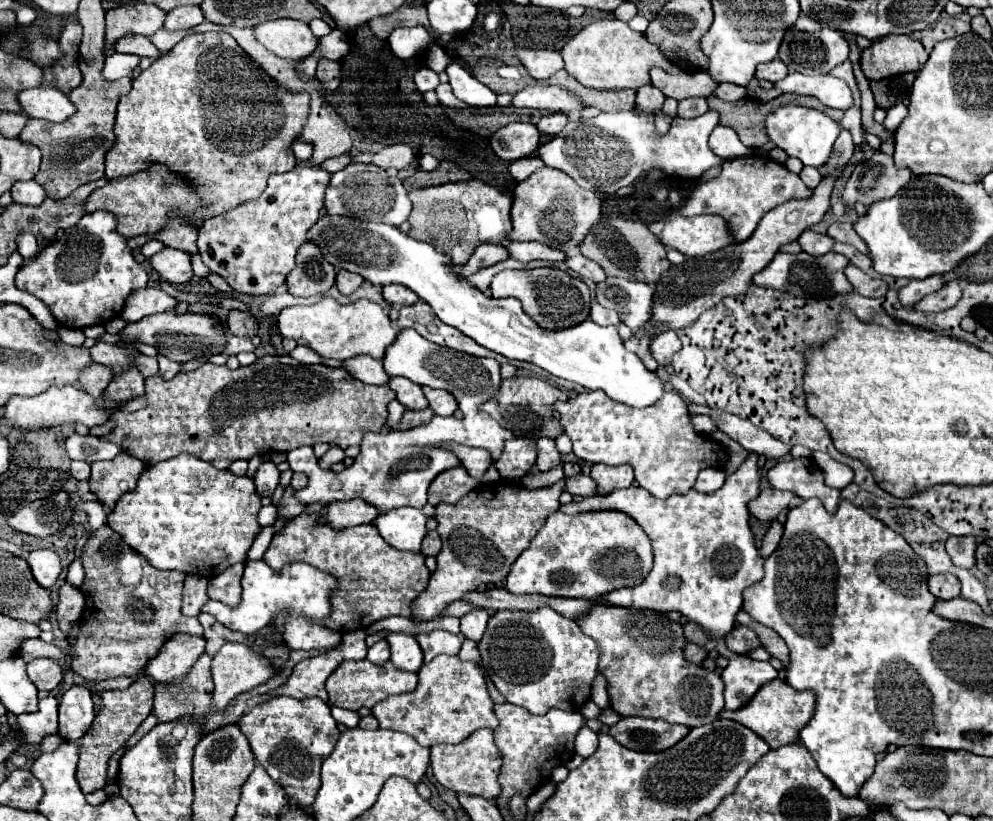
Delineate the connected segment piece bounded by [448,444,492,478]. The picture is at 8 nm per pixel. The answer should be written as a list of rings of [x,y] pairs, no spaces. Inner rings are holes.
[[[448,444],[448,450],[452,450],[460,458],[462,466],[474,478],[482,478],[484,472],[492,466],[492,456],[482,448],[468,448],[468,446],[460,446],[460,444]]]

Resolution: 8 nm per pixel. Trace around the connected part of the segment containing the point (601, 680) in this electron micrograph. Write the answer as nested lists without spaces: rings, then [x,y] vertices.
[[[598,674],[598,678],[592,680],[592,694],[590,694],[590,700],[596,702],[600,708],[606,708],[610,706],[610,698],[608,698],[608,692],[606,692],[606,678]]]

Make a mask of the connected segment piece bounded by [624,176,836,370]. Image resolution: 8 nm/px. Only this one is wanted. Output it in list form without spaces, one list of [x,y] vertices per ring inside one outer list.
[[[834,176],[824,178],[820,182],[820,186],[814,190],[812,198],[790,200],[790,202],[780,204],[774,210],[770,210],[758,222],[758,228],[754,230],[750,240],[738,242],[738,244],[730,244],[726,248],[720,248],[720,250],[716,250],[712,254],[706,254],[706,256],[700,256],[700,258],[688,258],[680,266],[670,266],[660,276],[660,280],[656,282],[652,318],[648,320],[648,326],[644,326],[644,330],[638,330],[632,338],[624,340],[624,346],[630,352],[634,352],[636,356],[640,356],[648,370],[656,370],[658,362],[654,360],[654,356],[650,352],[650,344],[652,344],[654,336],[648,330],[678,330],[678,328],[686,328],[704,310],[716,306],[722,298],[746,292],[746,288],[750,286],[752,276],[768,266],[768,262],[774,258],[774,254],[778,252],[780,246],[798,240],[798,236],[806,228],[810,228],[812,224],[818,224],[822,220],[822,216],[826,214],[826,210],[830,206],[830,192],[834,188],[834,180],[836,180]]]

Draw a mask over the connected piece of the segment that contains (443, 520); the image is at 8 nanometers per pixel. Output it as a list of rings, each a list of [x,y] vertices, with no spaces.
[[[562,479],[550,488],[542,490],[528,490],[524,486],[508,486],[508,482],[492,482],[490,486],[478,486],[476,490],[468,492],[460,502],[456,504],[438,504],[436,506],[436,532],[442,538],[442,550],[436,556],[438,566],[436,572],[432,572],[432,578],[428,582],[428,588],[418,596],[414,602],[414,618],[420,620],[432,620],[436,618],[448,604],[462,600],[466,592],[476,590],[480,584],[500,584],[508,572],[514,560],[520,556],[520,552],[530,544],[530,540],[536,536],[536,532],[544,526],[550,512],[556,512],[560,508],[560,494],[564,491],[565,479]]]

